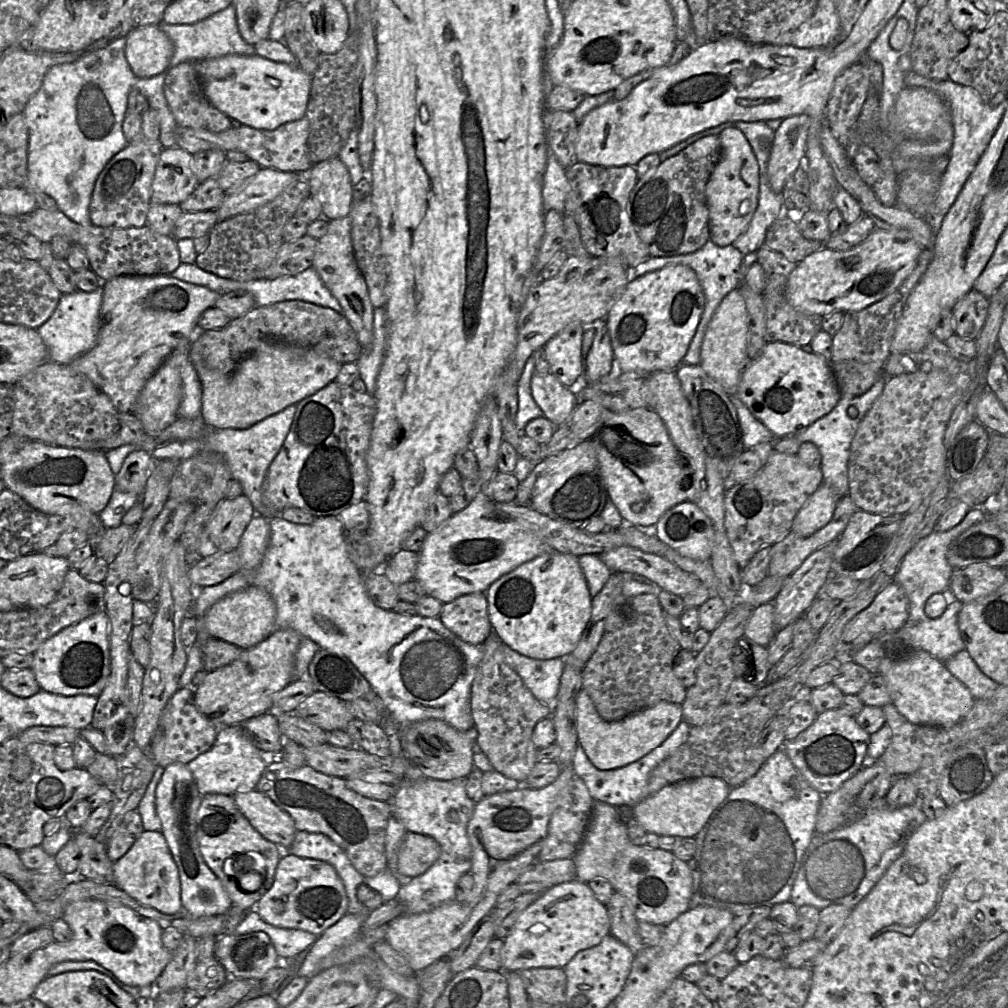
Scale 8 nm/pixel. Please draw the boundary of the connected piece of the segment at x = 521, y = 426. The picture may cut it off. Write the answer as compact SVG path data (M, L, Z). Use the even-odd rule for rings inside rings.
M533 354L527 359L517 383L518 409L515 416L515 424L521 432L523 432L528 422L543 416L543 411L534 401L531 391L534 365L535 358Z

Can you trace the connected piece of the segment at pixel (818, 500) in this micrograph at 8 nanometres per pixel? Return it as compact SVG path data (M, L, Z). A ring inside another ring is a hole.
M822 482L797 513L791 530L802 537L811 536L831 521L840 498Z

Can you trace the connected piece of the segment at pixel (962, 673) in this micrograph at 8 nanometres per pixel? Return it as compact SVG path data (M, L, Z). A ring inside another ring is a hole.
M966 650L958 652L944 664L968 688L974 699L989 697L998 689L999 685L980 670Z

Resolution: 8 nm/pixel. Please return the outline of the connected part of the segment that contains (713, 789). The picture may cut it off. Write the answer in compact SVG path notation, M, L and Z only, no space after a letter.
M700 777L665 786L634 807L635 819L658 836L695 837L715 809L727 798L729 786L715 777Z

